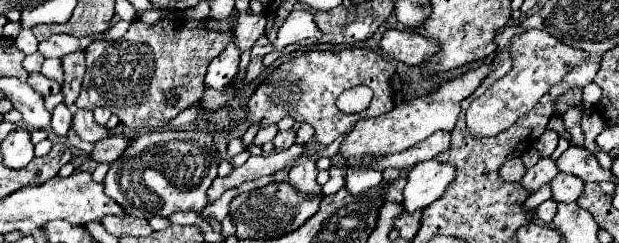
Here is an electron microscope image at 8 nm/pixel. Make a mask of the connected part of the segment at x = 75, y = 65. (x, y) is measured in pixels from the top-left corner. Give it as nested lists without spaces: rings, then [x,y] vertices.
[[[78,51],[78,53],[64,55],[62,69],[64,69],[64,83],[62,83],[64,103],[68,107],[72,107],[80,93],[80,85],[82,85],[82,77],[84,77],[84,53]]]

